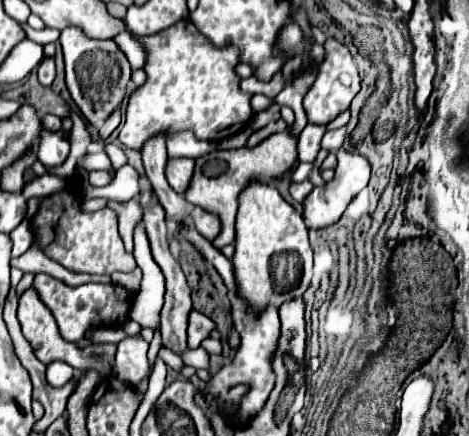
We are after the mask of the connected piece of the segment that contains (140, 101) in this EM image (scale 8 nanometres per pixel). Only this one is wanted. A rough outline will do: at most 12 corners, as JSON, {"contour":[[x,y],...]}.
{"contour":[[179,20],[141,38],[147,82],[123,146],[191,130],[219,142],[253,116],[237,48]]}

